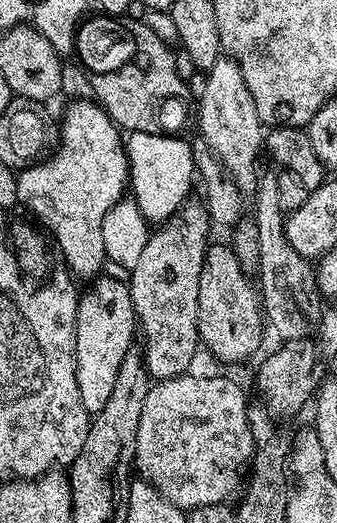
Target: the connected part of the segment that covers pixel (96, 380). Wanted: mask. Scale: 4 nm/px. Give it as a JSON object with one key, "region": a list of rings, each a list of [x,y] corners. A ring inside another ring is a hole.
{"region":[[[99,276],[89,282],[90,290],[78,298],[76,311],[76,383],[80,387],[80,399],[87,413],[100,412],[120,372],[124,355],[136,341],[136,318],[132,307],[130,286],[125,280]]]}

